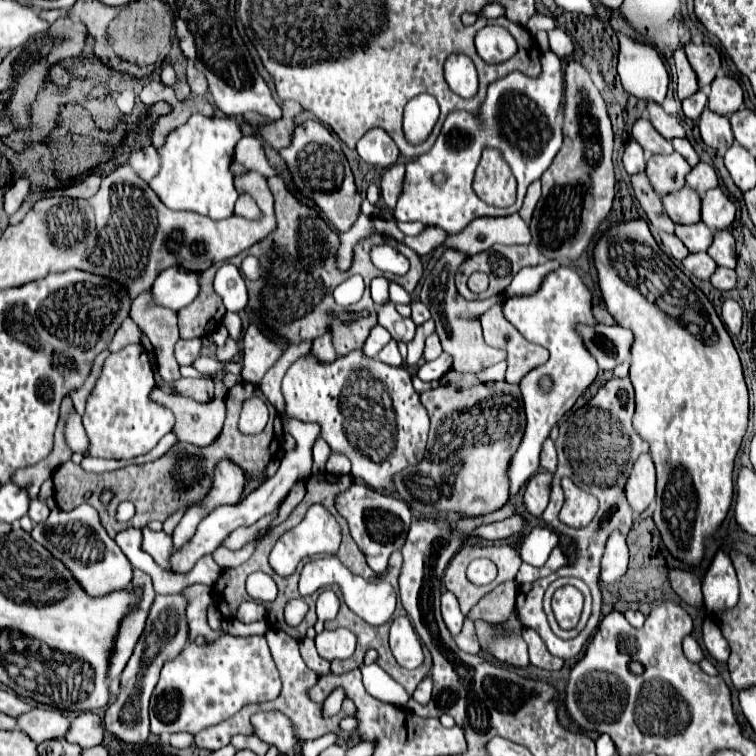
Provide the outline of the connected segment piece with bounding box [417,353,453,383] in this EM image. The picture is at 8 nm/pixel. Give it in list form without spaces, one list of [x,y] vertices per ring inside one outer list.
[[[441,353],[441,357],[437,357],[435,361],[425,361],[419,371],[417,371],[417,377],[421,381],[439,381],[443,377],[443,373],[451,367],[451,357],[447,353]]]

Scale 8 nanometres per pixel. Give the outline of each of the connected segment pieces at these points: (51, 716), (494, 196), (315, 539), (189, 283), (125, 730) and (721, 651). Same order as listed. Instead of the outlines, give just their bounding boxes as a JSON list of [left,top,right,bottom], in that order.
[[19,707,71,743],[473,149,515,207],[271,503,341,577],[153,267,199,311],[105,595,189,743],[703,619,729,661]]

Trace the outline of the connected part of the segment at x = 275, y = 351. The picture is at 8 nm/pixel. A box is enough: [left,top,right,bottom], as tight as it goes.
[243,323,283,385]

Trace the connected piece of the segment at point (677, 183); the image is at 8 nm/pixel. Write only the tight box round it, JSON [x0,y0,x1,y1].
[647,153,691,197]

